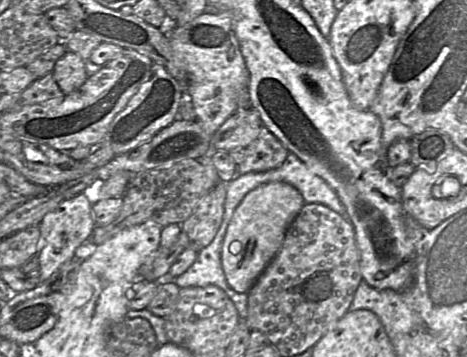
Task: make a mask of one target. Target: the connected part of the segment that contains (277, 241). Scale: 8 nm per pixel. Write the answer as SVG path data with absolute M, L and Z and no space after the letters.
M269 182L253 189L236 207L221 249L221 263L228 285L238 293L248 293L282 247L286 232L304 206L301 193L286 182Z

